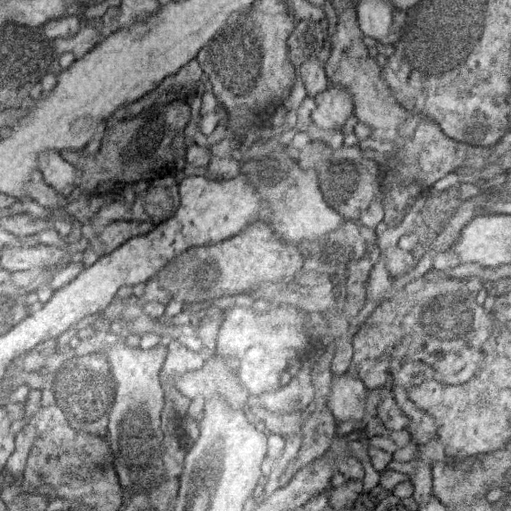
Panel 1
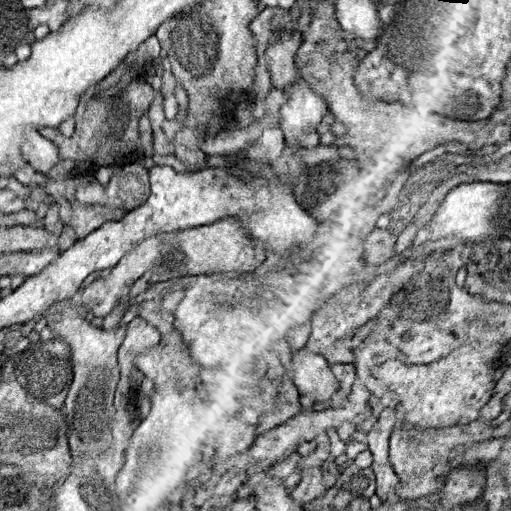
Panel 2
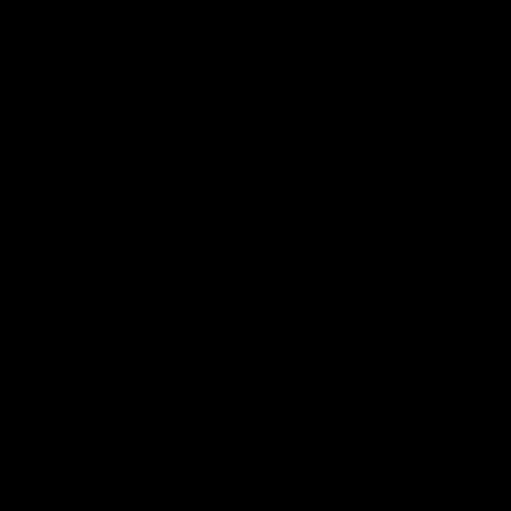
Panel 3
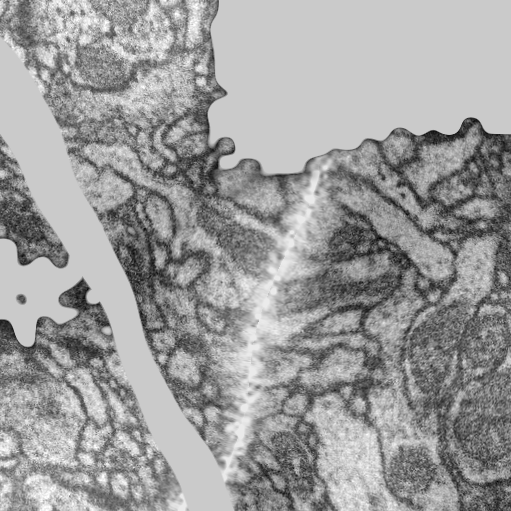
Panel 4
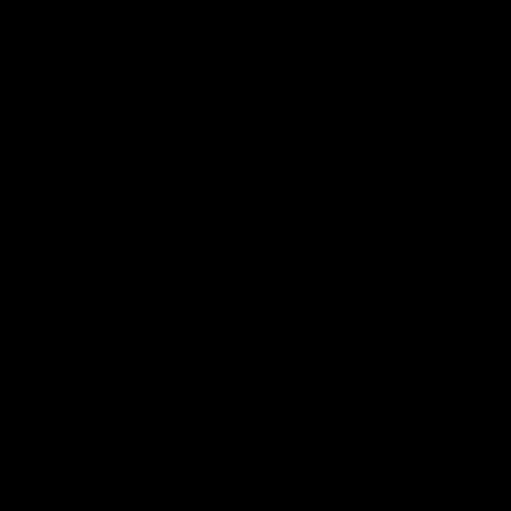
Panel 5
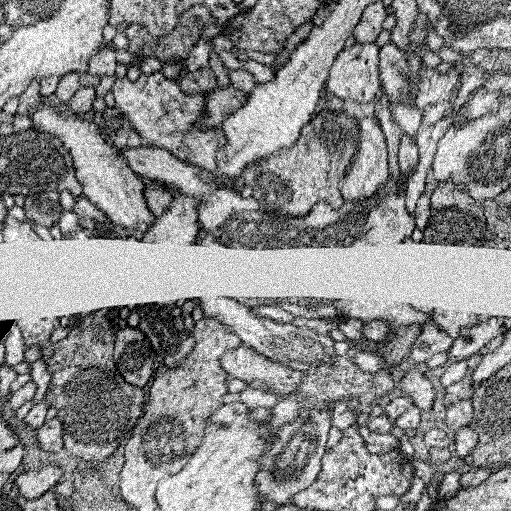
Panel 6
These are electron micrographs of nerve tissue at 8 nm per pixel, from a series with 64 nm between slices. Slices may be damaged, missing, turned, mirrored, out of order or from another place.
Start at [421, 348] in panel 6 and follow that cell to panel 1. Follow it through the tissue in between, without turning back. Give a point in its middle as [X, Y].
[392, 417]

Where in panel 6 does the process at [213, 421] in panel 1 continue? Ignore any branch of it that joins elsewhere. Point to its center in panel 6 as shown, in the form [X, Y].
[207, 499]

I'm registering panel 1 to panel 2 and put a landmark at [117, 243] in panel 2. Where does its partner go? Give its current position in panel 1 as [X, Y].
[146, 259]

